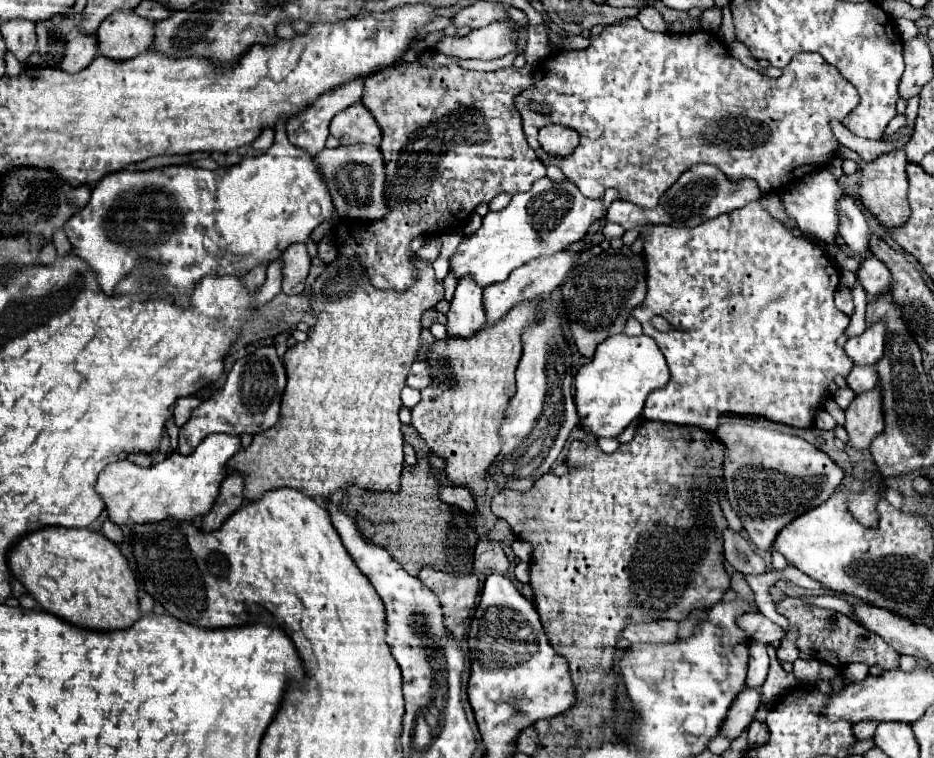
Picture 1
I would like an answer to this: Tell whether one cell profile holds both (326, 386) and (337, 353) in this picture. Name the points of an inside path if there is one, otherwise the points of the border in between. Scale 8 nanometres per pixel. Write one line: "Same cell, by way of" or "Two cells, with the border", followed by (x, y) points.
Same cell, by way of (330, 369)

